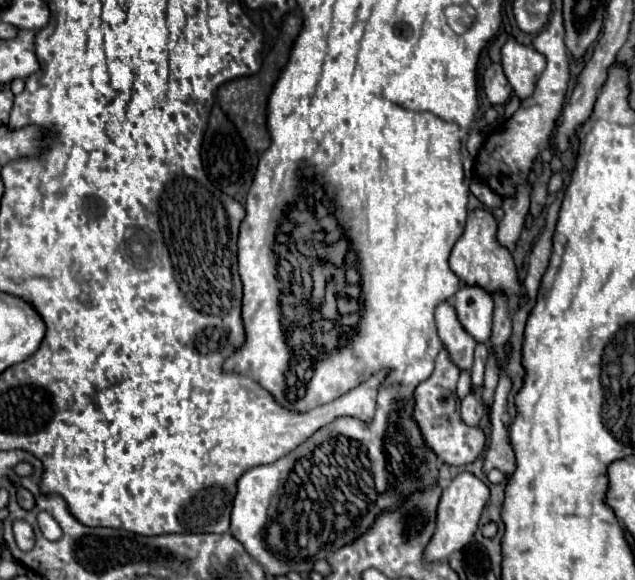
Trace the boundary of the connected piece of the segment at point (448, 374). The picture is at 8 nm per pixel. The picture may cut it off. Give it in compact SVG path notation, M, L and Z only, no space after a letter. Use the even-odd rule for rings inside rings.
M442 349L436 357L436 367L434 373L422 381L416 387L416 409L414 409L414 417L424 433L424 439L428 441L428 447L444 461L450 465L466 465L472 463L484 449L486 445L486 435L480 427L468 427L464 425L464 421L450 421L454 417L454 413L458 411L458 399L454 395L454 387L458 381L460 371L456 369L456 365L450 361L448 351Z

